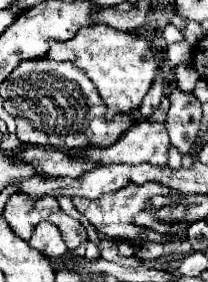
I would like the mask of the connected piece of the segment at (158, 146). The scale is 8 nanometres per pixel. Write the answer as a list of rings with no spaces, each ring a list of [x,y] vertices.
[[[138,120],[126,134],[124,138],[120,138],[114,146],[102,148],[102,146],[86,146],[84,150],[76,150],[70,152],[70,158],[80,160],[80,162],[90,162],[94,166],[106,166],[106,164],[114,164],[114,162],[122,162],[122,164],[154,164],[154,166],[166,166],[166,154],[168,154],[168,146],[170,146],[170,138],[168,138],[168,130],[164,124],[158,122],[150,122],[150,120]]]

